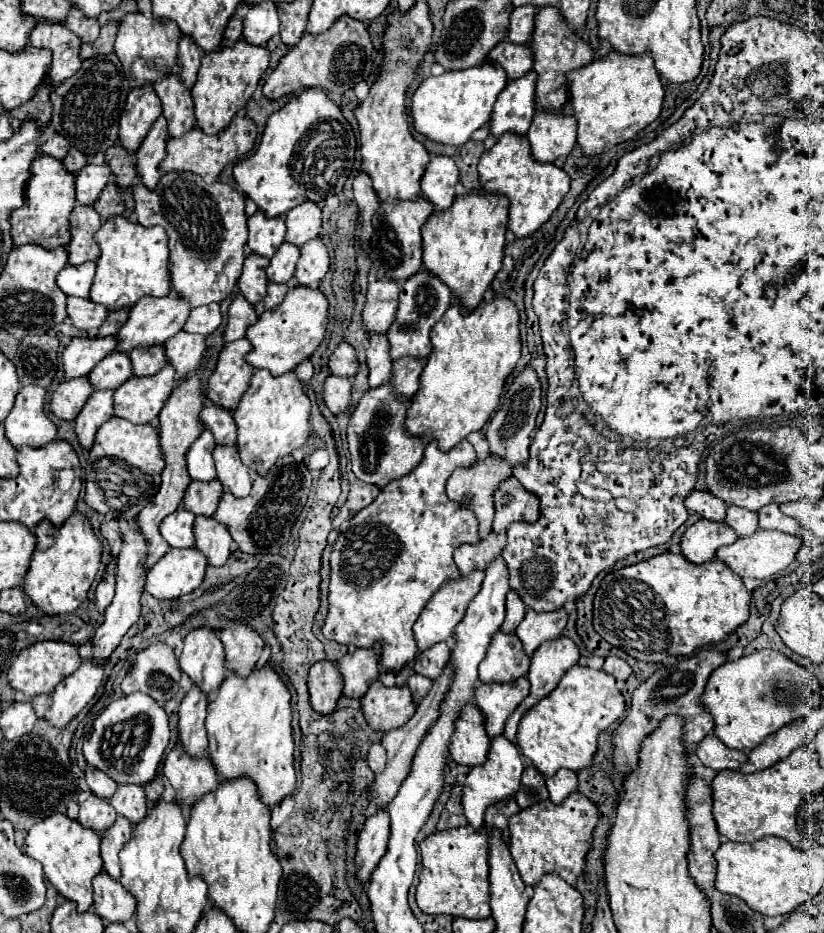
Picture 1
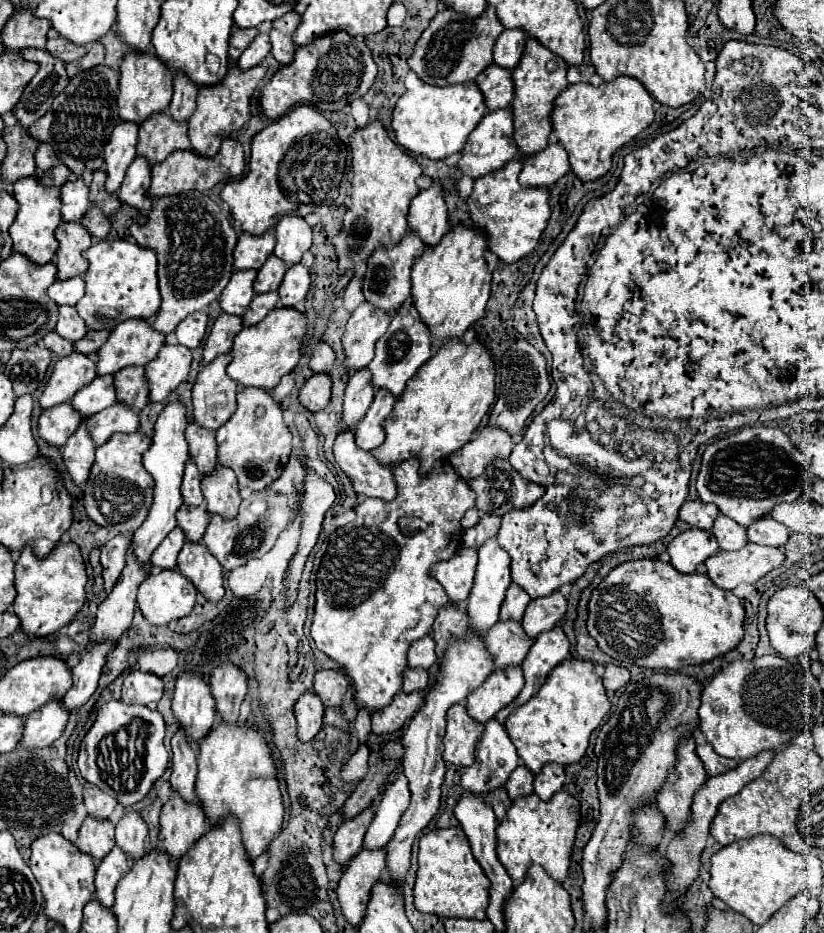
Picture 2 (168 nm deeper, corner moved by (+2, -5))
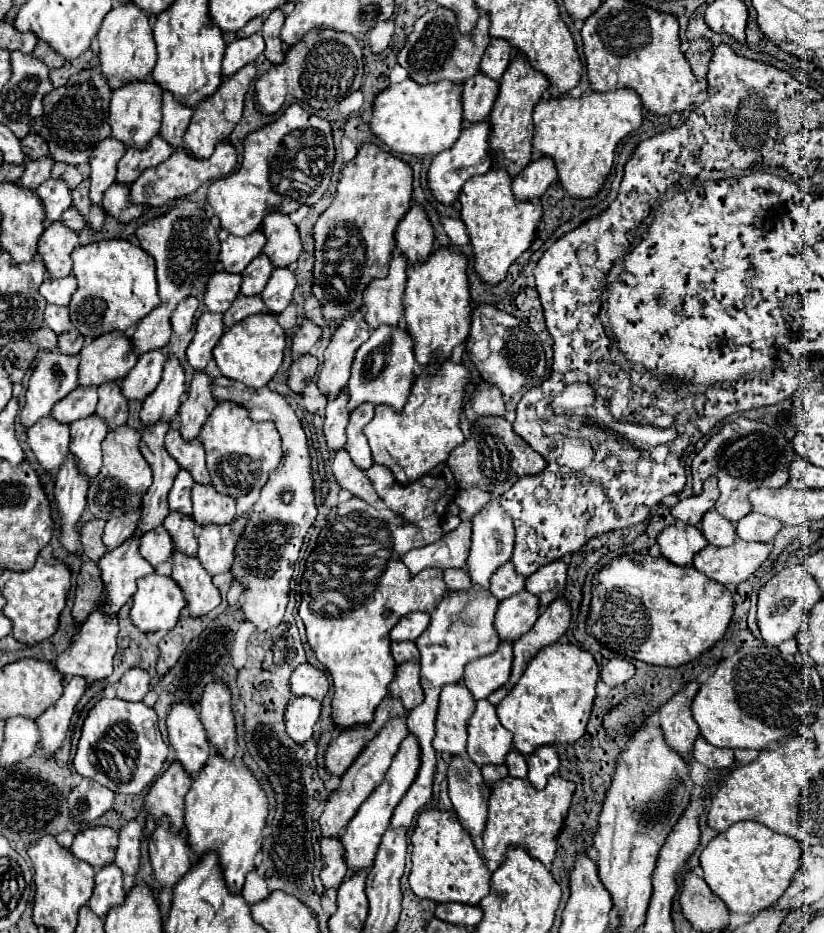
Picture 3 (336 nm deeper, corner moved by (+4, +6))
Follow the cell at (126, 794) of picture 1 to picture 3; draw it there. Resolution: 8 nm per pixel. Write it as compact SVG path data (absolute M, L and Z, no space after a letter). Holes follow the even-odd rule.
M137 820L127 822L119 832L119 846L115 864L123 870L123 876L135 876L139 870L139 842L141 842L141 824Z

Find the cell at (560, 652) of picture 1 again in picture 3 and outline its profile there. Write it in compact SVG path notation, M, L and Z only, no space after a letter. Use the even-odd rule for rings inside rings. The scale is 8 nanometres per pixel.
M557 598L555 602L551 602L551 606L547 606L547 610L543 610L543 614L537 618L537 622L533 624L533 628L523 634L523 638L519 638L513 644L513 668L511 668L511 678L499 688L495 690L495 694L491 694L487 700L497 706L499 700L503 696L509 694L509 690L515 686L515 682L521 678L525 666L529 664L529 660L547 644L553 644L557 640L561 640L561 636L567 632L571 622L571 606L567 604L565 598Z

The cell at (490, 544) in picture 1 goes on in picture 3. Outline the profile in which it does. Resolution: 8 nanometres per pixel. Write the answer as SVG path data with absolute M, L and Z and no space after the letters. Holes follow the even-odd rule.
M479 486L471 490L459 490L459 494L455 494L455 502L461 508L459 518L471 520L489 500L491 500L491 494L487 494L485 490L479 490Z

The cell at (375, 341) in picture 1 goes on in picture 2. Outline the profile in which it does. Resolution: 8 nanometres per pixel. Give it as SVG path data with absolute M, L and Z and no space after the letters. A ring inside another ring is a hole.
M367 367L357 369L357 373L351 373L343 401L343 427L355 427L361 421L373 401L373 393L375 389L373 381L369 381Z

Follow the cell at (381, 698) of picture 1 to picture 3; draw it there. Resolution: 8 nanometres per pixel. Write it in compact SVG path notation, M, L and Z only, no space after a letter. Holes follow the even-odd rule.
M405 662L395 668L395 678L389 684L389 694L401 698L405 710L413 710L423 702L423 688L419 684L419 662Z

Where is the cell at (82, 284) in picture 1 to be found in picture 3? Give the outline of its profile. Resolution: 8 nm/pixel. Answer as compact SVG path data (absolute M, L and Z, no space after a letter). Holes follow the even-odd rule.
M65 276L59 280L45 278L43 284L39 286L39 294L47 300L47 304L55 304L55 306L67 306L75 290L77 290L77 282L73 276Z

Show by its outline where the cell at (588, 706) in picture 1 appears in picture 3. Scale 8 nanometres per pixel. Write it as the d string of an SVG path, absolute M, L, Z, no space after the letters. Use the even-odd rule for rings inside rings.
M555 642L541 648L513 690L497 704L497 716L513 734L513 746L529 756L535 748L545 744L579 740L579 736L585 734L597 680L599 666L587 650L569 642Z

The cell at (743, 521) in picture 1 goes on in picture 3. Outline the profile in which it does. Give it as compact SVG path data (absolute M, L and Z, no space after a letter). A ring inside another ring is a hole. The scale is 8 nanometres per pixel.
M709 510L701 520L701 532L711 546L731 546L735 542L735 526L715 510Z

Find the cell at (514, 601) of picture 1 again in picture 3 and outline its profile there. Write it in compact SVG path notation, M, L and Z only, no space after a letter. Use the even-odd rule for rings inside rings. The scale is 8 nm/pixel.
M511 562L499 566L499 570L495 570L495 574L491 576L489 590L497 600L505 600L523 588L525 588L525 578L515 572L515 566L511 566Z

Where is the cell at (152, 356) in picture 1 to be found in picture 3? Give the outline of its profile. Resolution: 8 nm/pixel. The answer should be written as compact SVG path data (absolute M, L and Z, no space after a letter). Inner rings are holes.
M117 382L103 384L99 388L95 414L107 422L109 430L115 430L127 422L127 398L121 394L121 386Z

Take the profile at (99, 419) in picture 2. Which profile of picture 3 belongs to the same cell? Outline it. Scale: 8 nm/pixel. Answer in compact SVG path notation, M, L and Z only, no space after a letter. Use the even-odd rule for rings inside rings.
M95 414L71 424L71 454L79 464L79 472L93 482L101 470L101 442L107 436L107 426Z

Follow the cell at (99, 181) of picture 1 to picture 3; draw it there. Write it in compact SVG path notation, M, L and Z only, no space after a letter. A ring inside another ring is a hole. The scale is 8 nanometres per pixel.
M61 178L45 180L35 192L45 208L45 216L49 222L57 222L59 216L71 206L71 190Z

